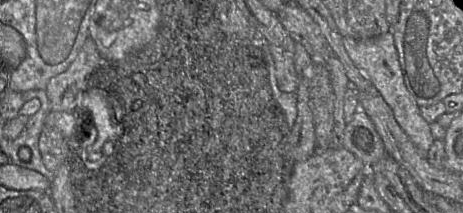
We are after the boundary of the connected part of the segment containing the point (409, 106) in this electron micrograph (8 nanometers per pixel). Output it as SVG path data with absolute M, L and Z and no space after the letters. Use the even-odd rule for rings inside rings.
M392 29L371 39L354 39L350 36L343 36L343 43L356 67L370 78L374 87L391 107L399 125L416 148L427 157L429 148L435 139L430 124L422 117L420 106L405 84Z

